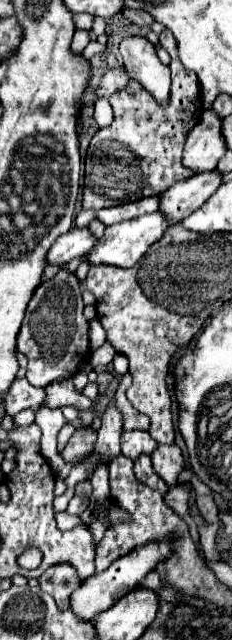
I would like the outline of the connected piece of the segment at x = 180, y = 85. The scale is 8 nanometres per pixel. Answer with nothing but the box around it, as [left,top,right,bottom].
[83,31,203,209]

